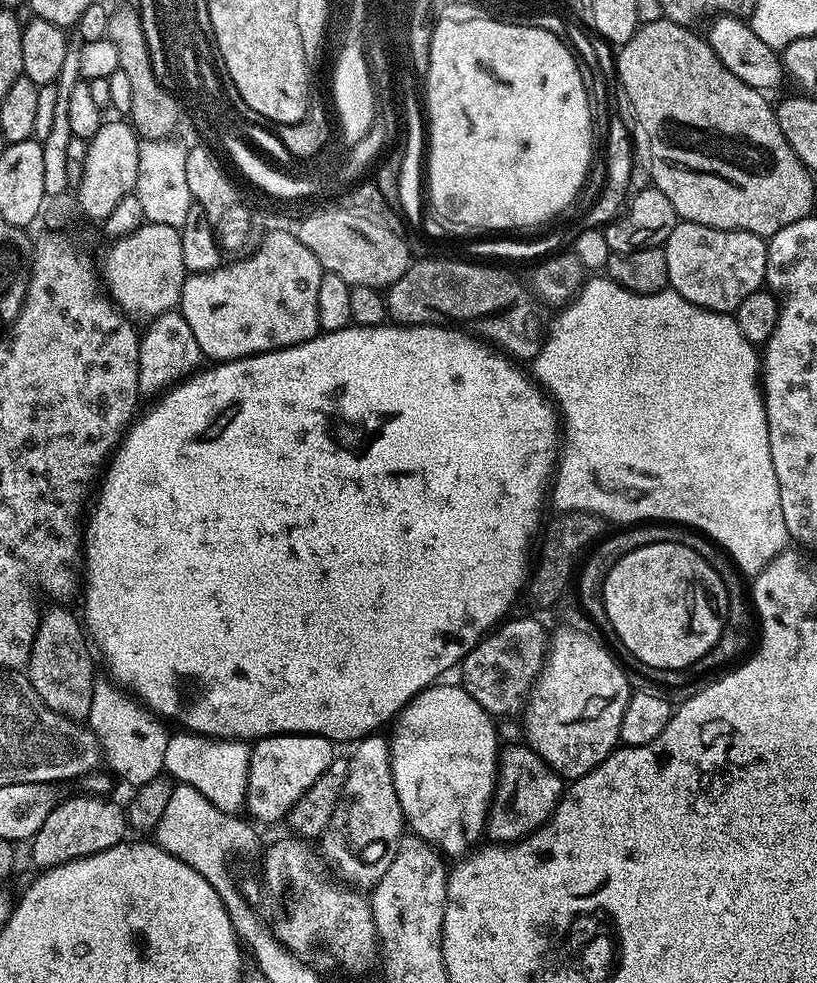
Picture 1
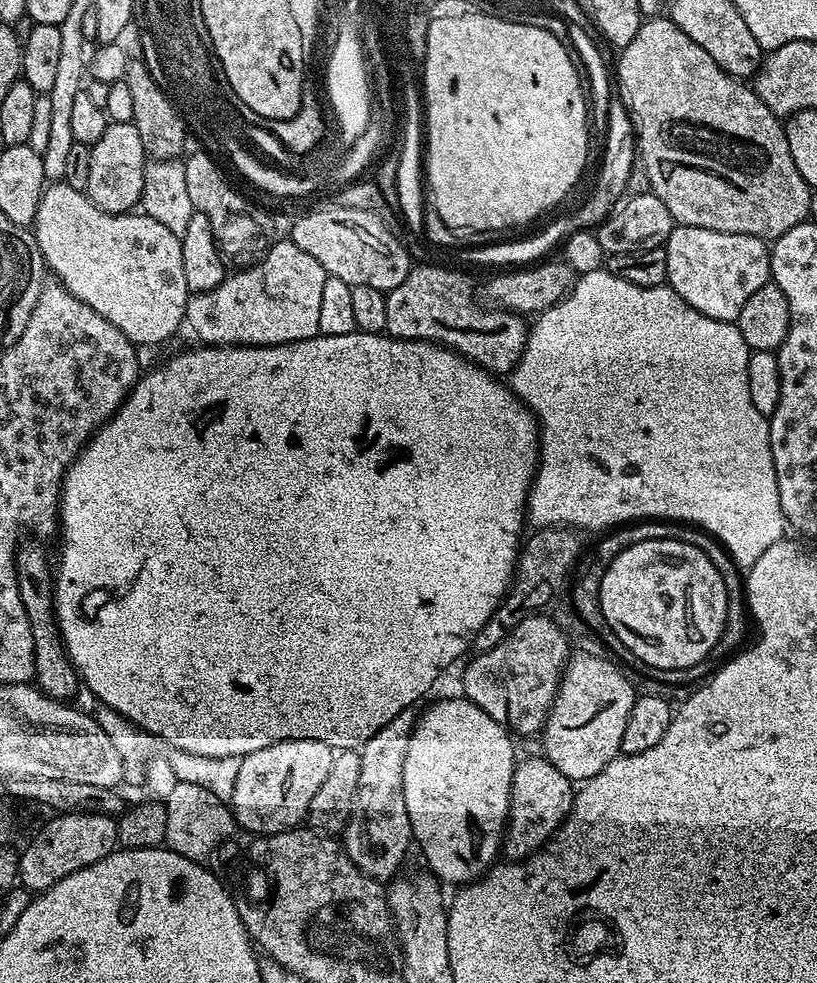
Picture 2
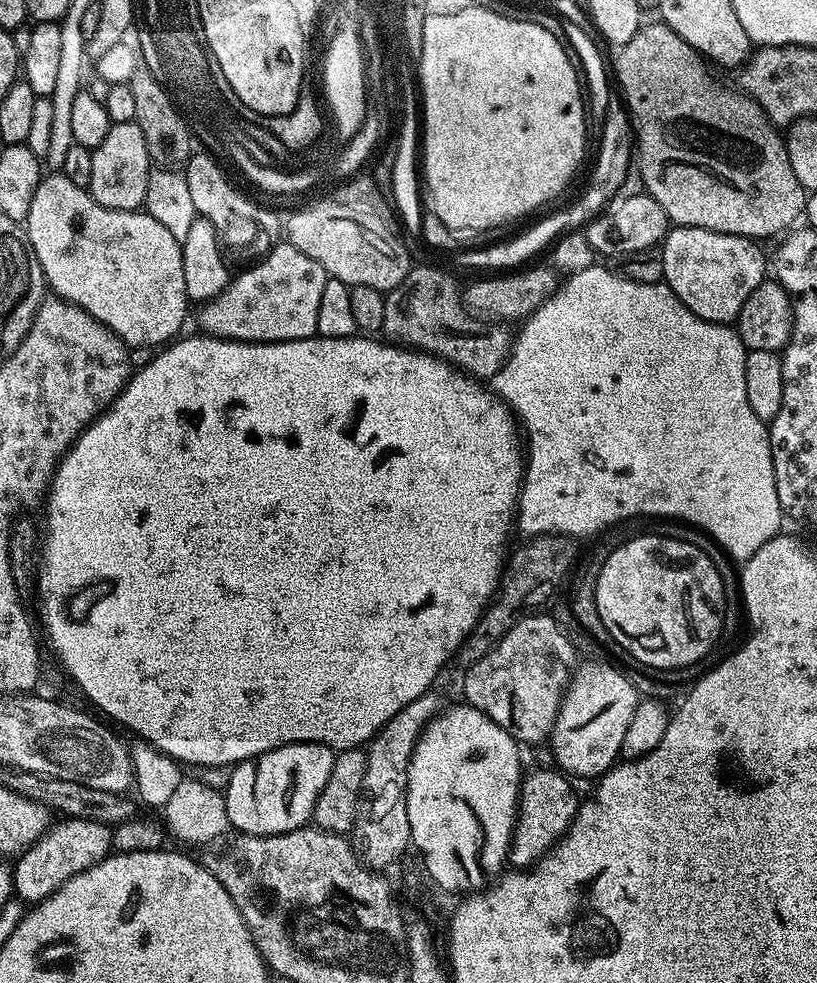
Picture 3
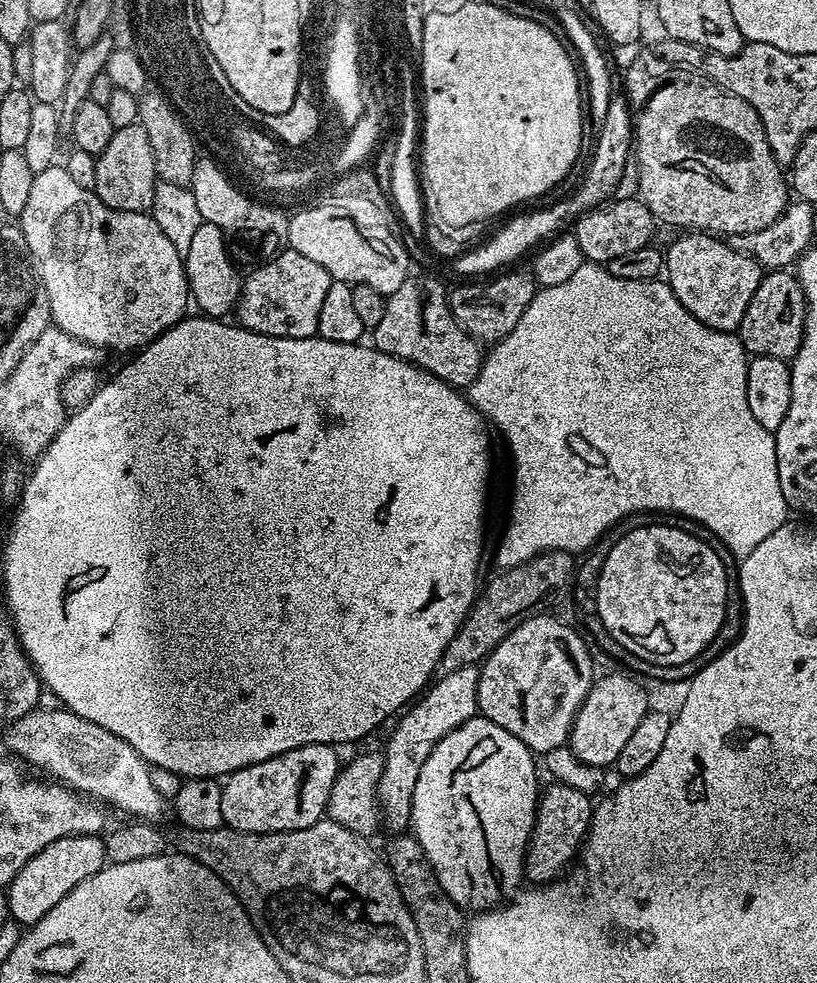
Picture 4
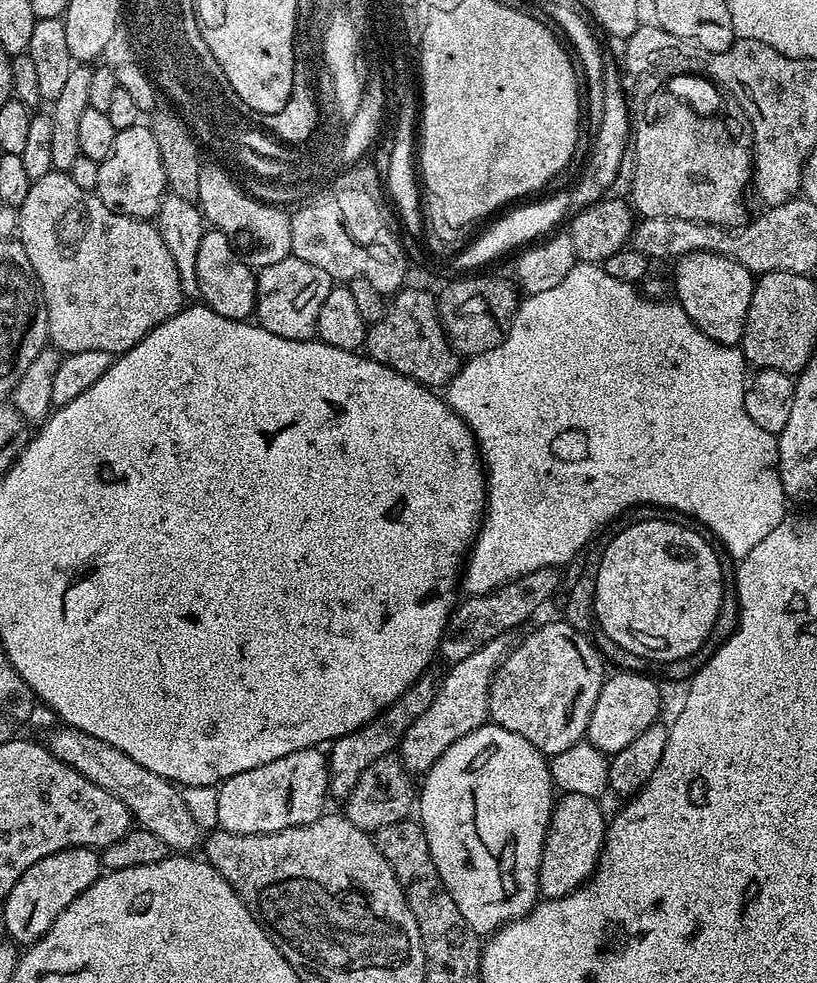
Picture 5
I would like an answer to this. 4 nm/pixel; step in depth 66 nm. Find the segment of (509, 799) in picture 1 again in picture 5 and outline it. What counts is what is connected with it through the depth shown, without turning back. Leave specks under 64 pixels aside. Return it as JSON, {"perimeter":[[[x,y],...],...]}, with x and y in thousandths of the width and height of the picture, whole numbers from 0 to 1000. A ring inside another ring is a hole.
{"perimeter":[[[696,806],[677,817],[671,847],[663,861],[663,877],[659,881],[659,901],[665,915],[682,916],[695,911],[725,892],[729,878],[734,876],[742,845],[742,829],[729,818],[733,817],[728,810]]]}

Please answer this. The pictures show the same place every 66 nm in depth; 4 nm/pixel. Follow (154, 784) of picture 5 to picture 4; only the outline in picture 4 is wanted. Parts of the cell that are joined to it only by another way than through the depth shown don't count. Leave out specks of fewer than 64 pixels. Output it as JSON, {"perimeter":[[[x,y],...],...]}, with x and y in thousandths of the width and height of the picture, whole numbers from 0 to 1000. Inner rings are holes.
{"perimeter":[[[45,718],[37,726],[22,730],[4,746],[16,770],[26,774],[35,773],[44,780],[61,785],[70,795],[129,819],[138,818],[158,826],[162,829],[158,831],[168,835],[195,835],[203,812],[185,796],[186,783],[182,777],[158,757],[135,747],[135,743],[125,743],[125,739],[84,724],[77,718],[54,719]]]}

